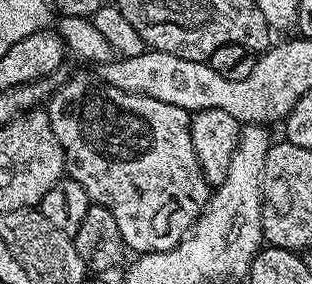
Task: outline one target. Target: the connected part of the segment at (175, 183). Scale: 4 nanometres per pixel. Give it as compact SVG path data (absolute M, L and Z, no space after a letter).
M93 76L71 77L47 100L51 130L55 130L59 146L63 146L68 179L79 182L79 186L87 190L92 203L111 210L130 253L171 250L189 235L189 229L209 205L211 195L211 185L205 181L191 142L191 113L171 102L159 102L159 98L124 92Z

